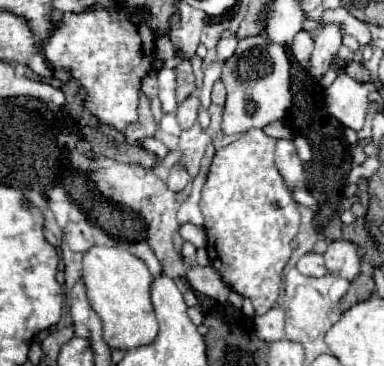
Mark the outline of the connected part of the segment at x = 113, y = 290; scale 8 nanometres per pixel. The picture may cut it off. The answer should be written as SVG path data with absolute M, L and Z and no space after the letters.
M92 246L82 260L82 282L90 306L102 320L104 340L110 348L130 350L150 344L158 334L158 322L150 302L150 286L154 282L148 266L126 246Z

